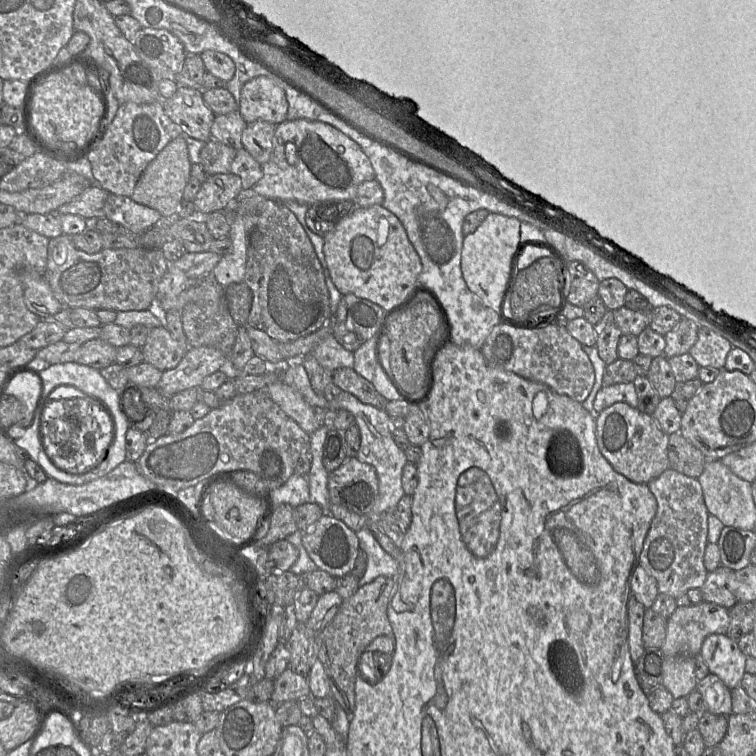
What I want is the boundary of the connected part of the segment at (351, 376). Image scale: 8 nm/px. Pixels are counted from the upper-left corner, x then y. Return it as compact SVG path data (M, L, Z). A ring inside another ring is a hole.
M338 368L332 373L331 380L342 391L354 395L364 404L385 410L388 400L377 392L373 384L360 376L354 368Z

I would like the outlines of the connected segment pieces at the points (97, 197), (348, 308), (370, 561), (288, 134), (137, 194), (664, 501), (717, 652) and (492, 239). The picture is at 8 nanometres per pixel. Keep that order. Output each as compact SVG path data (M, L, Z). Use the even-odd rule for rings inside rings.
M92 184L70 202L63 204L56 213L74 214L84 219L104 217L104 203L109 192L98 184Z
M354 294L342 295L331 320L331 331L348 351L356 351L365 341L377 336L386 311L379 305Z
M368 529L356 532L359 547L367 556L367 566L364 575L359 579L359 586L372 582L378 576L396 578L398 561L389 555L378 543Z
M305 119L277 124L274 147L262 170L262 178L253 187L258 195L308 206L322 201L354 201L358 186L375 179L369 158L354 140L331 125Z
M179 136L170 141L147 165L130 198L138 204L158 211L163 219L174 218L183 200L184 188L190 179L190 168L185 136Z
M668 468L647 485L656 498L657 511L645 537L639 565L655 578L659 593L677 599L690 589L700 588L707 577L704 552L709 512L697 478Z
M712 634L705 638L701 647L709 673L720 678L730 689L741 685L747 656L739 649L737 640L726 634Z
M491 213L468 237L465 237L461 251L461 271L467 287L489 308L500 313L508 277L509 264L520 243L521 221L498 213Z

